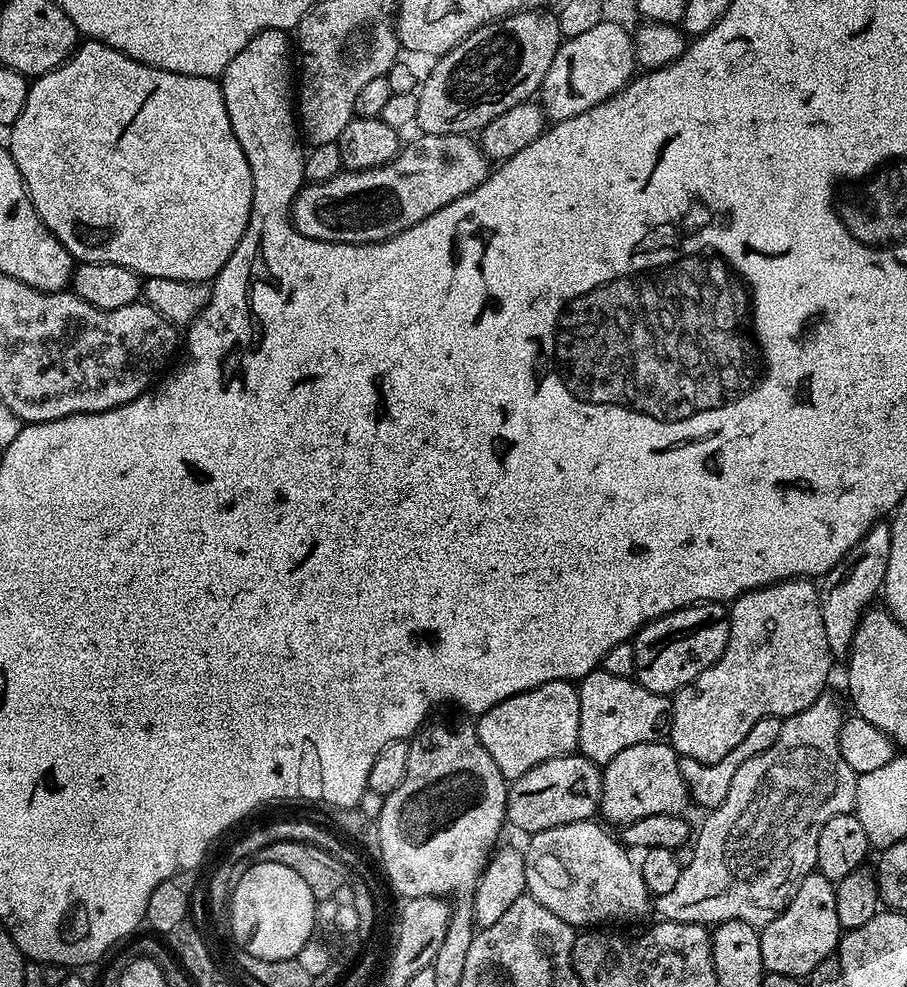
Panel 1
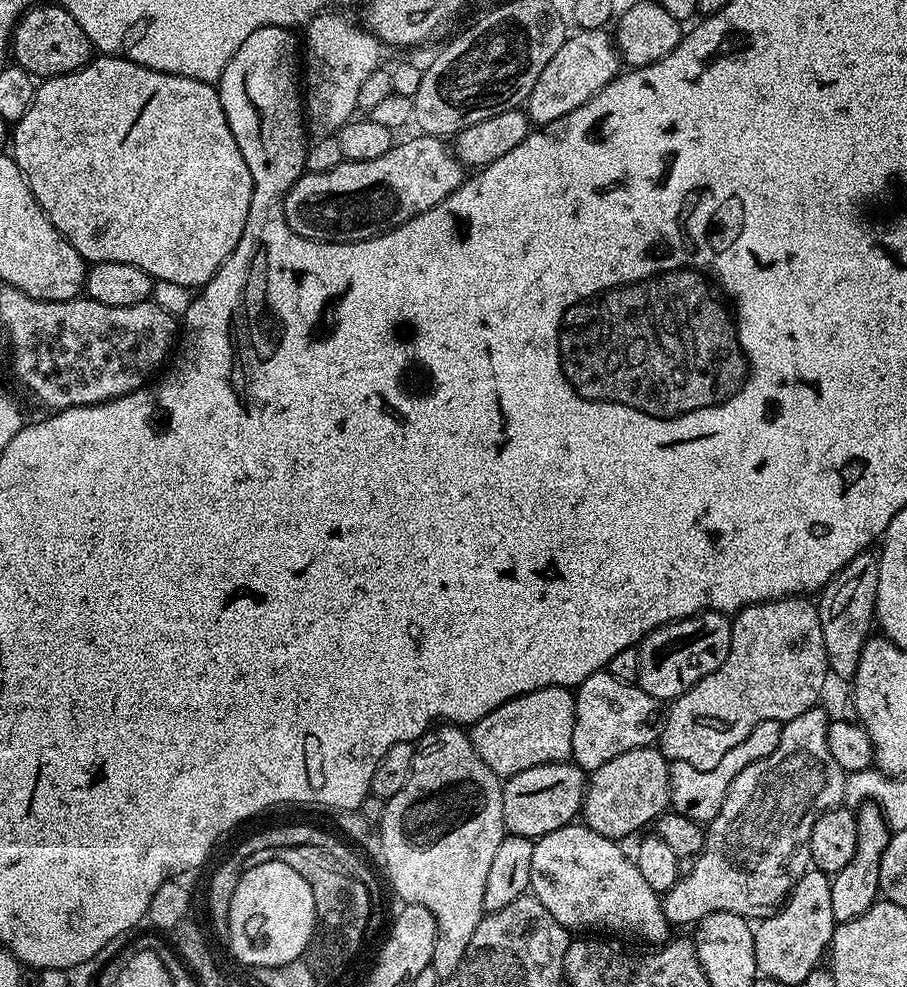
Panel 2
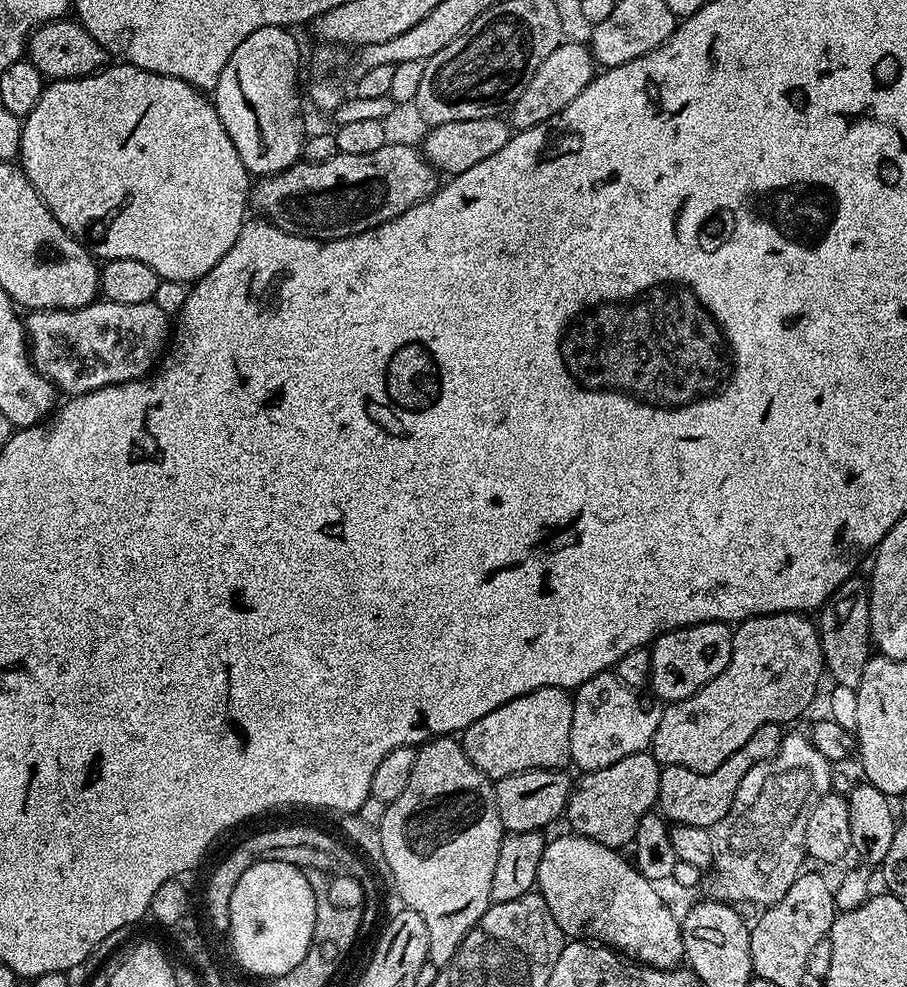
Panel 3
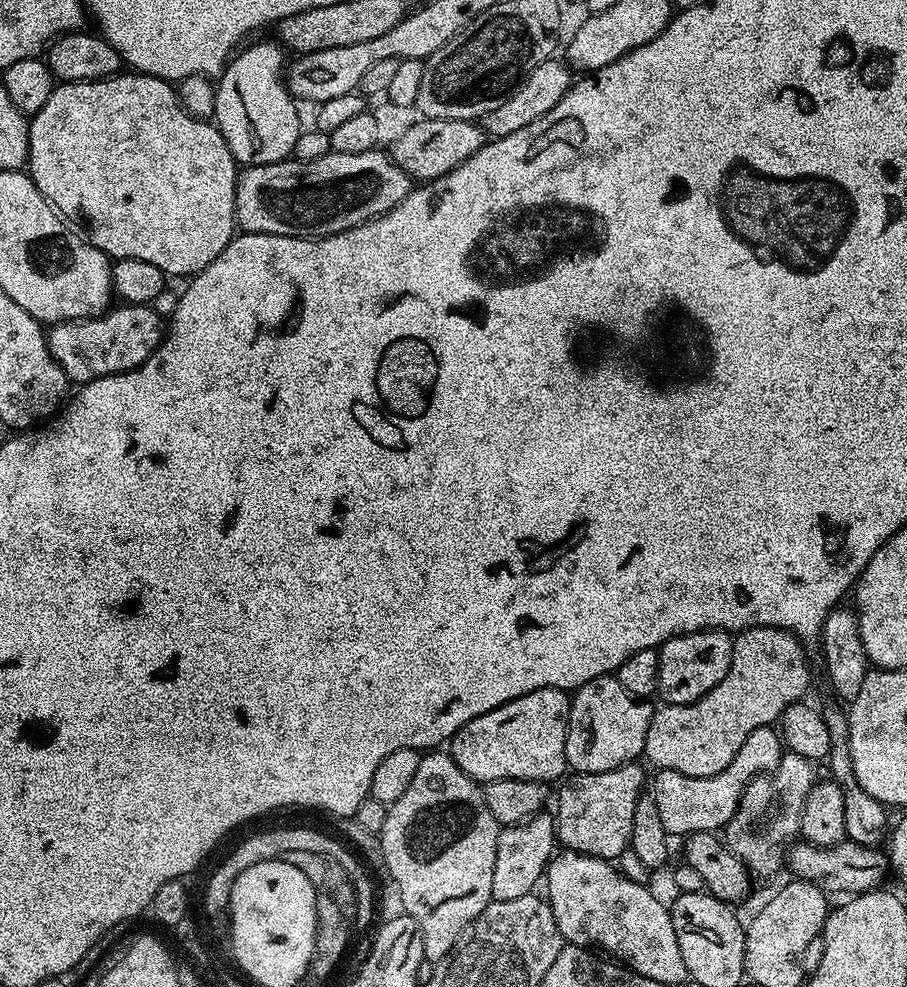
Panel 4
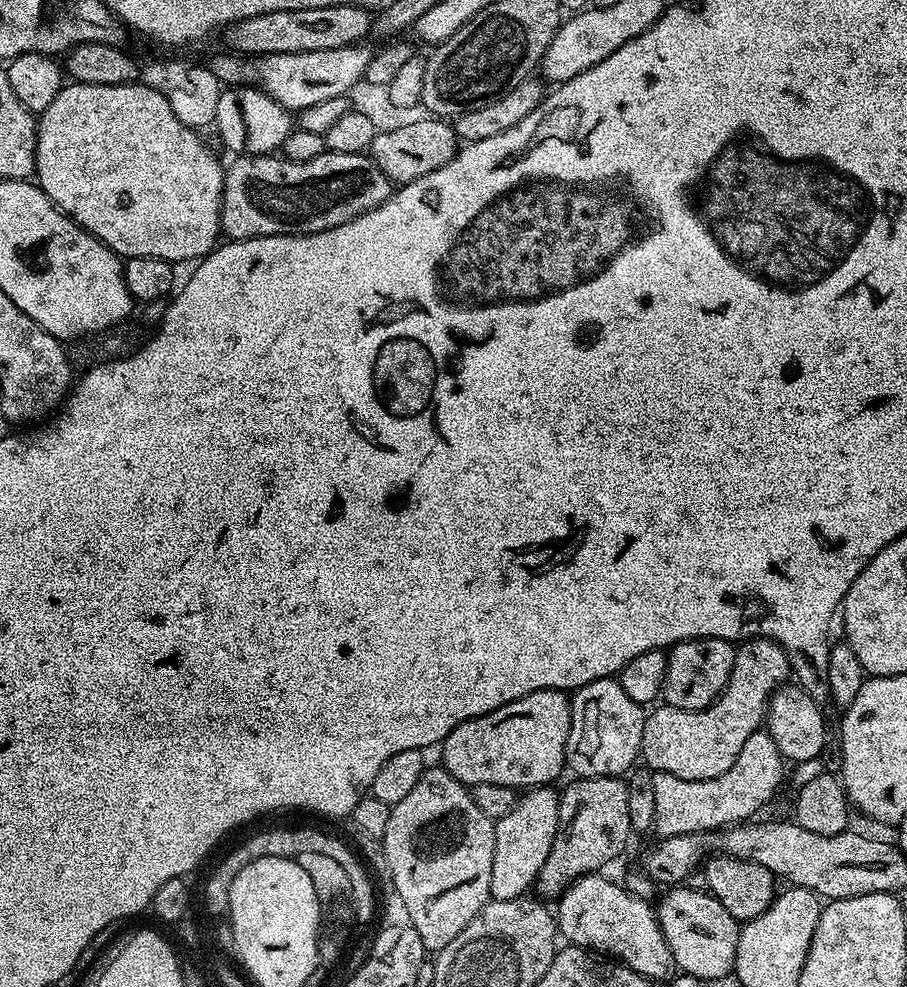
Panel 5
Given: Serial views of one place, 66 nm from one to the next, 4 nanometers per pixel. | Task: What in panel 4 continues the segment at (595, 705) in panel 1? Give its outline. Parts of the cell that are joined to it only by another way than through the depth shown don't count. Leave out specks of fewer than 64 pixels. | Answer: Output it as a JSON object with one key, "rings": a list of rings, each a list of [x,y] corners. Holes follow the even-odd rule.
{"rings":[[[615,675],[599,676],[575,689],[568,709],[568,733],[566,734],[566,758],[568,767],[573,773],[605,772],[621,768],[623,764],[639,761],[644,754],[646,730],[650,730],[650,722],[654,711],[647,699],[631,696],[616,681]]]}

